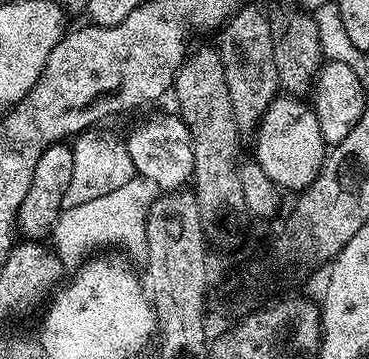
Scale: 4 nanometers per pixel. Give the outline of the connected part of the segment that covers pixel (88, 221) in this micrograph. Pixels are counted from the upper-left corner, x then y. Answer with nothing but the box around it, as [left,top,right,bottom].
[50,177,158,269]

